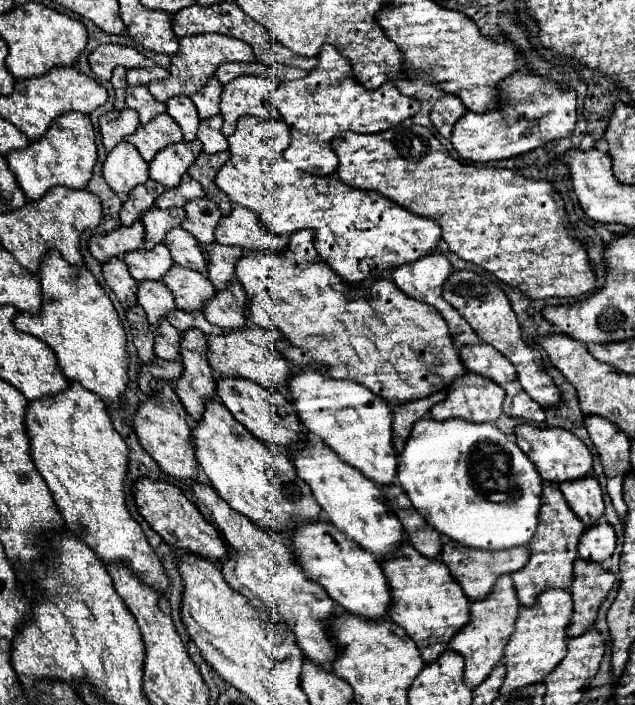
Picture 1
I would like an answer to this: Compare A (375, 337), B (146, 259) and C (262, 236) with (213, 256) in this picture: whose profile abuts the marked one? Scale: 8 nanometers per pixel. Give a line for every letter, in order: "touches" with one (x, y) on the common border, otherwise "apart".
A: touches (235, 264)
B: apart
C: touches (230, 245)

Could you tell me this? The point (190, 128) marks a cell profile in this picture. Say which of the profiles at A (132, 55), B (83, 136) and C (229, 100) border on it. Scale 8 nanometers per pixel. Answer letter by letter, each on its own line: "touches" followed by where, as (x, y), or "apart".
A: apart
B: apart
C: apart

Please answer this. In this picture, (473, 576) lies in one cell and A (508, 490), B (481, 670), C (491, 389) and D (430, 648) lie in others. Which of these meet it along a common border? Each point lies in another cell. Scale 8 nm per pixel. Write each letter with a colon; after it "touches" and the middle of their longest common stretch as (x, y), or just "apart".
A: touches (483, 550)
B: touches (491, 588)
C: apart
D: touches (455, 579)

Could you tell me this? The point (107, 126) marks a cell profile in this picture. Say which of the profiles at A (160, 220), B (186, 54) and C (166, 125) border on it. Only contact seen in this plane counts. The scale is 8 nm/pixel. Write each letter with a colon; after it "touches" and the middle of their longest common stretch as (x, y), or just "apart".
A: apart
B: apart
C: touches (131, 133)

